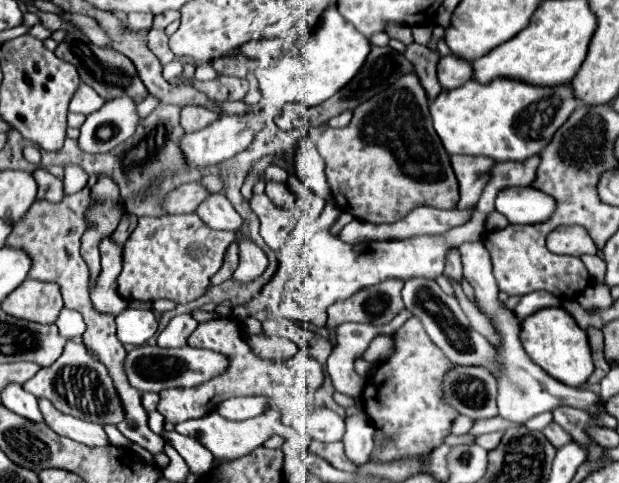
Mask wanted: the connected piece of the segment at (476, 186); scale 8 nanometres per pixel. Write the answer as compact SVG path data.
M452 156L452 168L462 190L458 208L472 208L478 202L492 166L494 160L488 160L488 156Z

